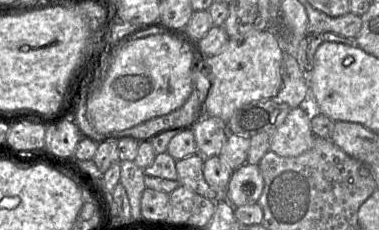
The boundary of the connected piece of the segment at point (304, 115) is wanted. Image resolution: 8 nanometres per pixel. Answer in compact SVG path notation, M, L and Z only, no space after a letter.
M310 106L296 107L290 110L285 121L271 134L270 150L279 156L295 157L309 150L315 141L310 126L312 112L316 111Z

